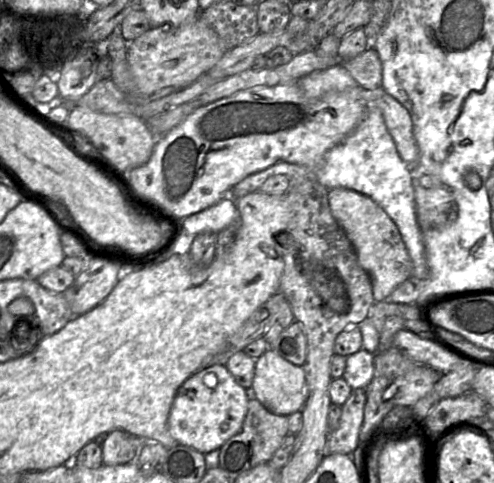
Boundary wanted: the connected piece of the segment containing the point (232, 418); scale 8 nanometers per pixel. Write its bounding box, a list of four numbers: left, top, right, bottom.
[168,364,248,454]

